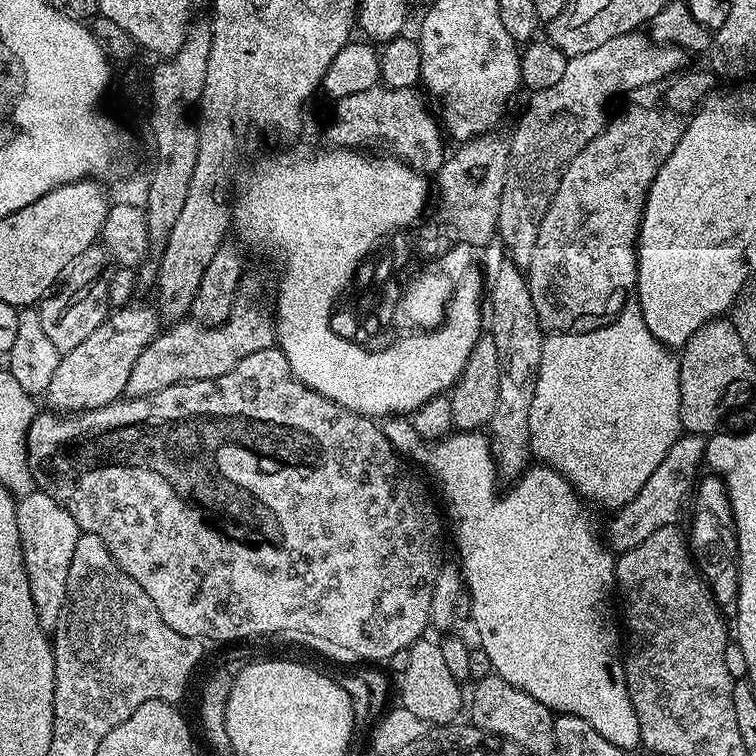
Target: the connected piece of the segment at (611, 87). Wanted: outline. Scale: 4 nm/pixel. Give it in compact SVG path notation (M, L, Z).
M640 30L627 32L602 42L602 46L590 50L590 54L571 57L560 81L554 82L550 90L531 93L532 101L525 106L508 140L506 186L502 186L502 202L496 223L498 240L507 259L515 262L521 270L531 265L540 223L552 195L558 190L566 166L589 140L603 130L608 103L616 95L619 97L635 88L667 81L685 67L684 59L683 48L657 44Z

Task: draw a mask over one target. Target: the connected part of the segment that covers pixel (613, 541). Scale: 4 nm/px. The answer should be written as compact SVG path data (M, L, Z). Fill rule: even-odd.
M681 434L674 442L670 454L662 458L662 466L650 474L650 482L638 490L638 494L626 506L615 509L611 513L612 521L608 524L606 540L617 553L630 550L638 546L638 542L646 542L654 530L662 530L662 526L670 526L679 521L680 507L685 507L690 493L698 480L696 467L705 463L704 448L706 440L700 434Z

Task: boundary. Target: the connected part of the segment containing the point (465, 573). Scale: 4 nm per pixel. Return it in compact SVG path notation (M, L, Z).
M388 418L383 421L382 427L386 438L396 447L396 451L400 453L401 457L409 458L416 452L416 456L421 460L422 463L428 464L428 468L432 471L434 479L440 483L440 492L444 495L444 508L443 511L446 513L446 520L452 523L452 532L456 535L456 548L460 551L460 560L458 559L458 567L460 575L464 578L464 586L466 589L467 599L472 599L472 620L476 623L476 632L480 635L478 640L479 647L486 650L486 654L490 654L490 662L492 663L492 670L495 675L502 677L506 682L510 682L510 686L518 686L518 690L522 690L526 694L530 694L530 698L538 698L538 702L542 702L542 706L546 706L553 714L574 714L578 718L584 719L586 722L590 722L590 726L594 726L594 730L598 730L598 734L602 734L602 738L606 738L606 742L614 742L614 746L618 746L626 754L632 754L635 748L641 747L640 742L640 727L638 726L638 714L634 714L634 702L630 702L630 694L628 693L628 687L626 686L626 678L624 677L624 661L622 659L622 632L616 629L616 616L612 613L612 596L614 600L614 589L616 588L616 562L617 557L614 555L613 549L609 547L607 543L596 533L596 524L592 521L592 516L587 512L585 501L581 497L577 496L576 489L572 487L572 483L566 478L562 478L560 474L555 472L553 468L547 466L532 466L525 471L524 475L519 480L515 481L511 485L512 488L505 496L499 496L496 493L496 484L498 485L498 477L496 474L496 462L492 459L492 450L490 447L490 440L483 431L477 430L475 432L461 432L457 431L455 434L449 434L442 440L437 440L431 446L421 441L420 436L414 430L411 419L408 418Z

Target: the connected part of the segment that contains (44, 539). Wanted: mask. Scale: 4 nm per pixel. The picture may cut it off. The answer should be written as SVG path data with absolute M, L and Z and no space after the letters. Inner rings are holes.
M34 490L30 494L19 497L16 513L18 514L18 538L22 542L22 554L26 574L30 582L30 594L34 597L34 610L38 614L38 622L45 630L55 629L56 619L62 614L62 606L66 602L66 590L70 578L70 562L74 562L74 546L78 546L81 530L78 522L70 518L70 514L48 492Z

